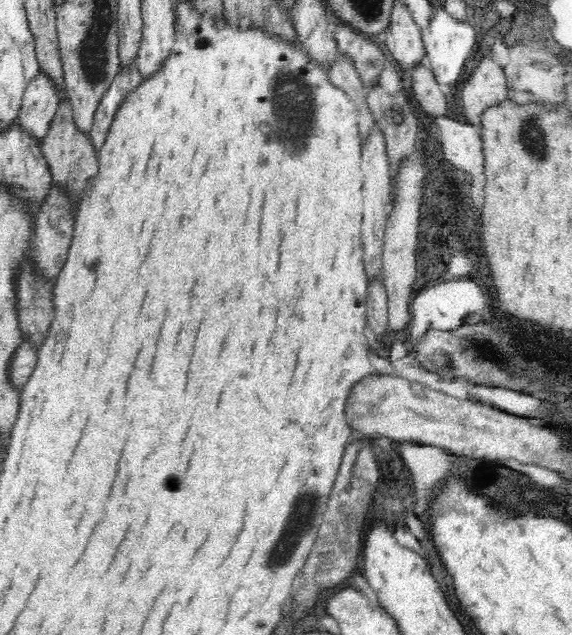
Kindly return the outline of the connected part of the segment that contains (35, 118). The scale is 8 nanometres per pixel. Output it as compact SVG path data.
M39 72L27 86L22 98L18 124L31 137L43 142L59 106L58 88L44 72Z

